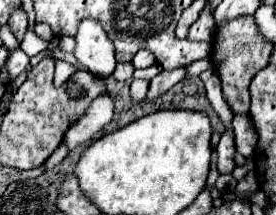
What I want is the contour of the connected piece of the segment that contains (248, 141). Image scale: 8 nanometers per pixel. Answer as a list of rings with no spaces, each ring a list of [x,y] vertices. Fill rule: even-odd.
[[[235,115],[233,117],[233,133],[235,133],[235,147],[243,157],[253,155],[253,149],[257,145],[257,133],[253,129],[253,123],[247,115]]]

